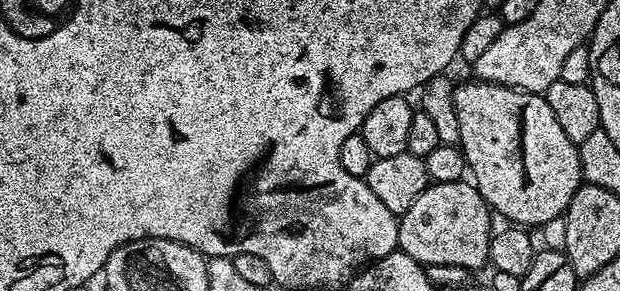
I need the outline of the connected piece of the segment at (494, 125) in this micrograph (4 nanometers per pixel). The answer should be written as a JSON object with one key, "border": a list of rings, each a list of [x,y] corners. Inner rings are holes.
{"border":[[[471,80],[452,91],[454,112],[458,114],[459,147],[464,151],[467,173],[476,190],[497,215],[509,218],[520,228],[544,226],[561,217],[568,209],[574,192],[582,184],[580,151],[562,132],[544,94],[527,94],[493,82]]]}

